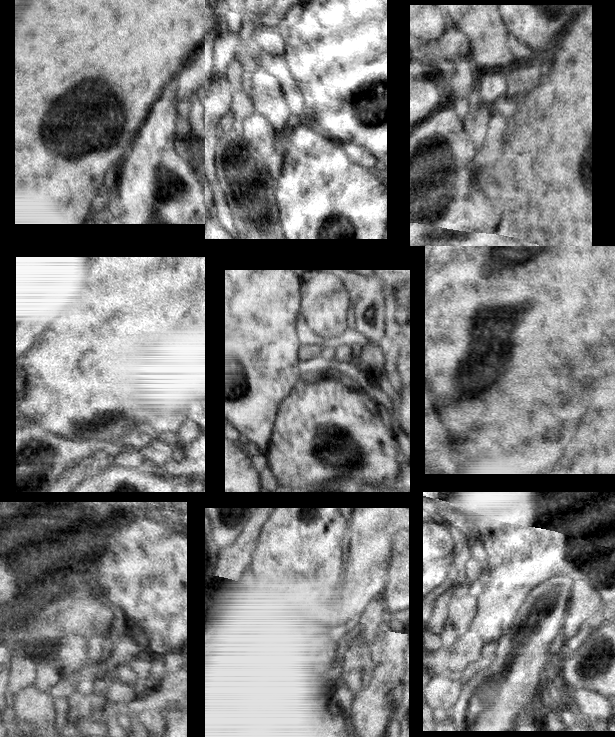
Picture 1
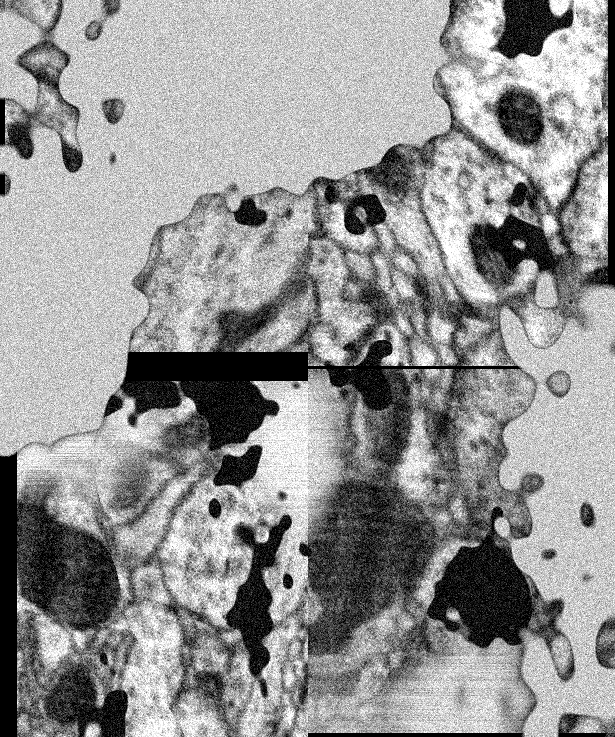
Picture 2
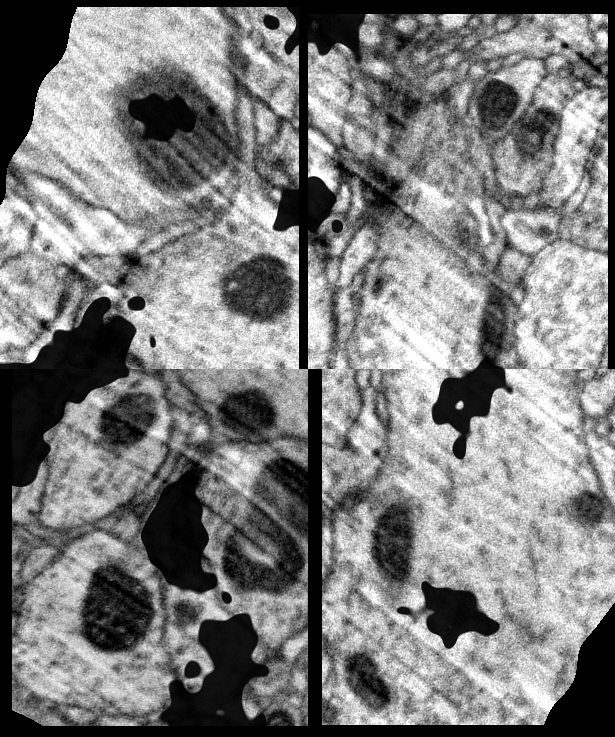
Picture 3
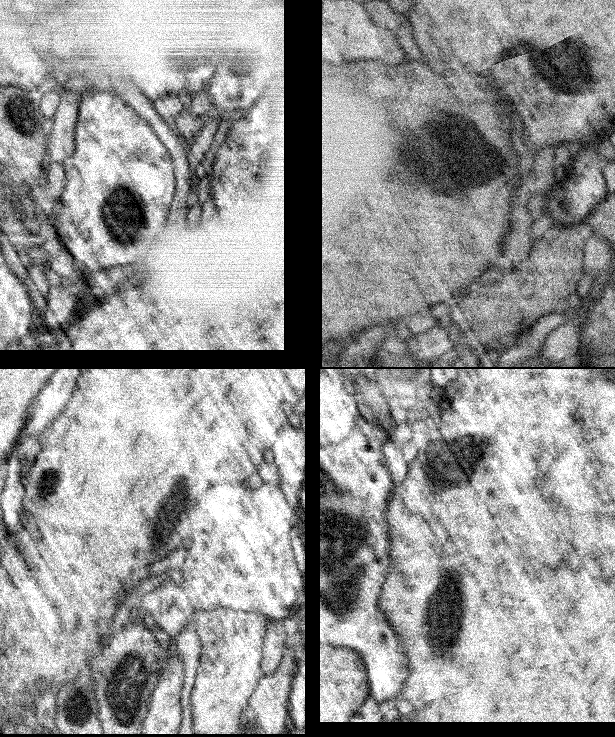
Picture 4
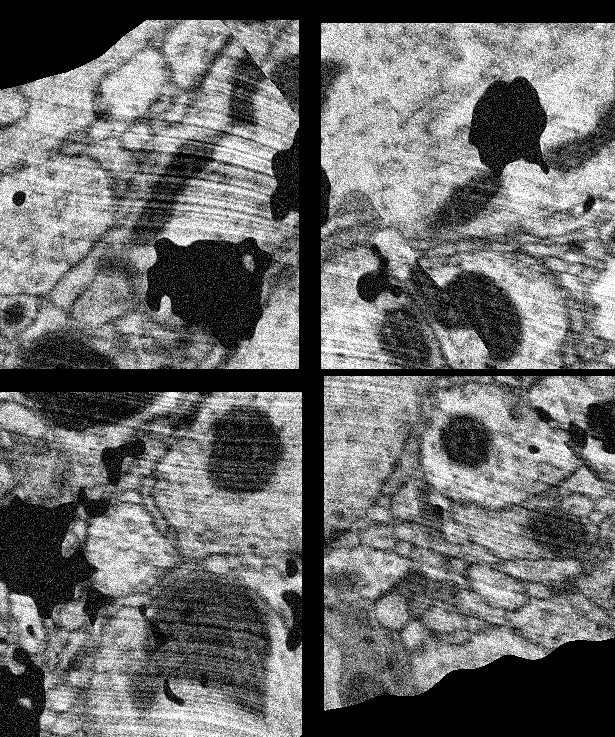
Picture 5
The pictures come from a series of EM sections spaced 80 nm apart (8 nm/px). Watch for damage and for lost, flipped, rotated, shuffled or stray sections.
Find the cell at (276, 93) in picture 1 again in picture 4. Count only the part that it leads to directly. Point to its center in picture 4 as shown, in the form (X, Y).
(63, 143)

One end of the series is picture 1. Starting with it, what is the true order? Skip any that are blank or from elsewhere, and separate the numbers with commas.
1, 2, 5, 3, 4

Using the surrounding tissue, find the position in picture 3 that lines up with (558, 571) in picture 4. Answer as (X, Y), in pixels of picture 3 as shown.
(492, 612)

